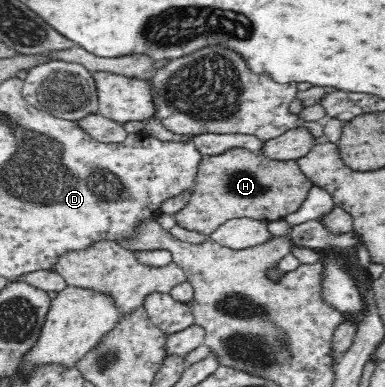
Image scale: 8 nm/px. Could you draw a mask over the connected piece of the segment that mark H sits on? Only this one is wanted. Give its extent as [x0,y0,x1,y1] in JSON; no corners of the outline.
[175,147,313,236]

